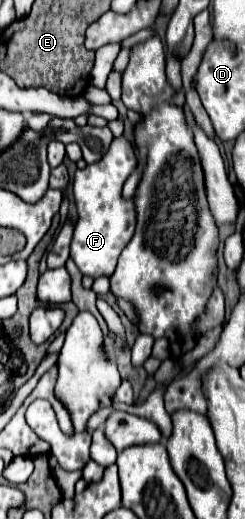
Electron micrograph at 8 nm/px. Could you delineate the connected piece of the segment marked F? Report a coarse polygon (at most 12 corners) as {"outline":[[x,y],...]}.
{"outline":[[113,139],[75,173],[71,257],[93,279],[115,271],[133,237],[121,187],[137,165]]}

